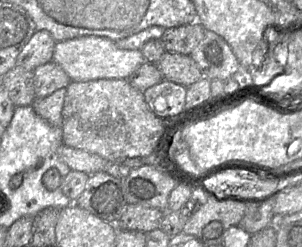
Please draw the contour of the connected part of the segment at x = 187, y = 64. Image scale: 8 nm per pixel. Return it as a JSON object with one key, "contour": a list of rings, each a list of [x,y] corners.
{"contour":[[[165,51],[155,65],[160,70],[164,80],[172,81],[184,87],[189,87],[203,78],[197,64],[189,55]]]}

